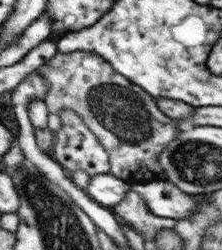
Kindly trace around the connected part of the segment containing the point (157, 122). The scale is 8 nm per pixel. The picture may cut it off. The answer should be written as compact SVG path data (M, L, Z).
M58 52L53 59L39 68L39 74L47 79L47 95L44 102L49 112L59 114L64 108L74 110L108 152L110 173L113 176L127 181L130 185L167 180L165 169L159 162L159 155L172 140L177 138L181 130L177 128L177 121L168 118L158 107L157 100L153 96L116 72L101 56L93 55L91 52Z

